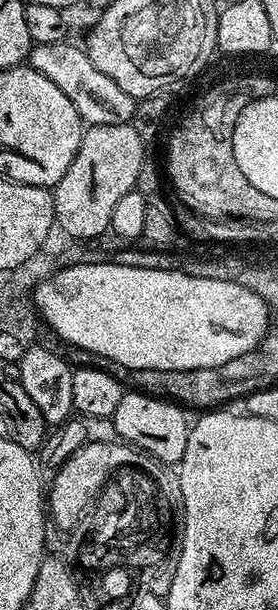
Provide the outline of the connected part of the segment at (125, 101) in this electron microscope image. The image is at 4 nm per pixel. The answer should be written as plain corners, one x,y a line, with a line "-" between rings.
67,40
50,45
35,45
29,53
28,65
50,79
74,103
85,124
124,125
131,122
137,100
122,91
108,75
98,71
81,46
79,48

